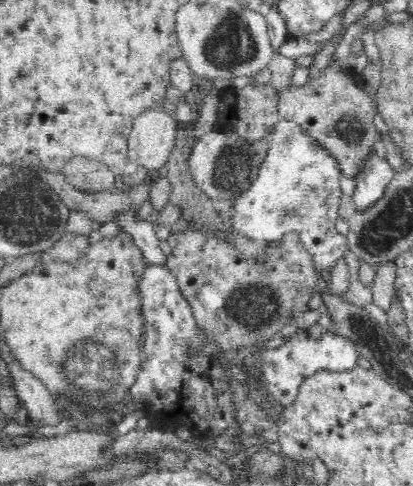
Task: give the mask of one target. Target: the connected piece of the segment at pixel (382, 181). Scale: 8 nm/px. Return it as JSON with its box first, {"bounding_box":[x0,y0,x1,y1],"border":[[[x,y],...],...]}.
{"bounding_box":[354,150,397,209],"border":[[[375,150],[362,158],[357,165],[357,175],[355,178],[354,204],[356,209],[365,209],[366,206],[373,205],[389,185],[389,181],[395,177],[397,170],[385,161],[385,157],[379,157]]]}

